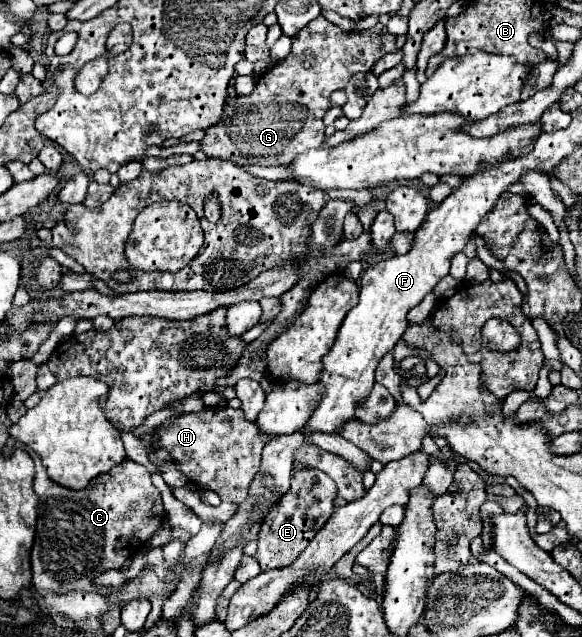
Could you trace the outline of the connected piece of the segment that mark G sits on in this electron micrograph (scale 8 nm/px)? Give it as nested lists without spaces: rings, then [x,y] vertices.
[[[324,17],[310,21],[310,25],[306,25],[298,37],[292,37],[292,53],[258,77],[252,95],[228,99],[222,121],[206,131],[206,137],[202,139],[202,151],[208,157],[230,159],[232,163],[240,165],[288,165],[298,153],[324,143],[322,117],[330,109],[330,93],[344,89],[354,73],[370,71],[380,57],[392,51],[396,51],[396,37],[380,22],[370,29],[344,33]]]

